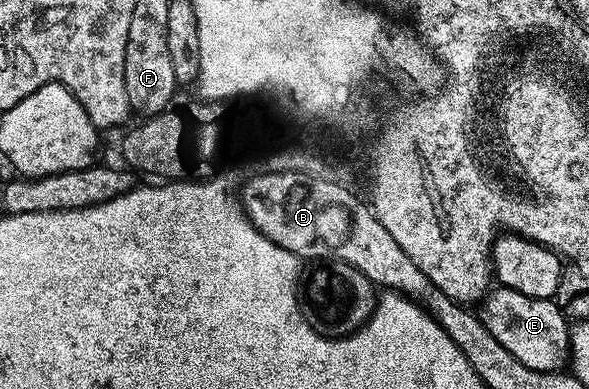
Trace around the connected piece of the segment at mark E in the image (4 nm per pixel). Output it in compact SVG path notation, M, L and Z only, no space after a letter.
M496 287L485 296L482 308L482 320L490 335L494 335L494 339L498 339L498 343L502 343L502 347L506 347L506 351L526 367L554 373L569 364L570 325L555 300L534 299L530 295L522 295L522 291Z

